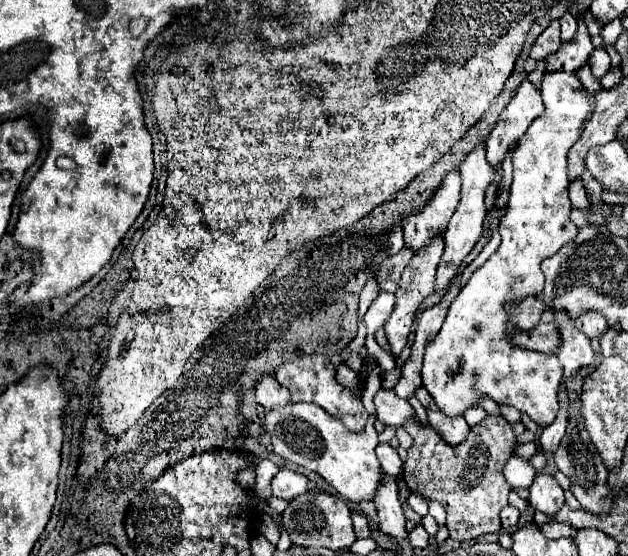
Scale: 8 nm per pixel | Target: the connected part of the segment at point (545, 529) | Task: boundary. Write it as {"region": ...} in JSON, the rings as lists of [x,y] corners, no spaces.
{"region":[[[548,521],[548,523],[538,525],[538,527],[548,539],[560,539],[560,537],[570,537],[572,535],[572,527],[566,525],[566,523],[558,523],[558,521]]]}

